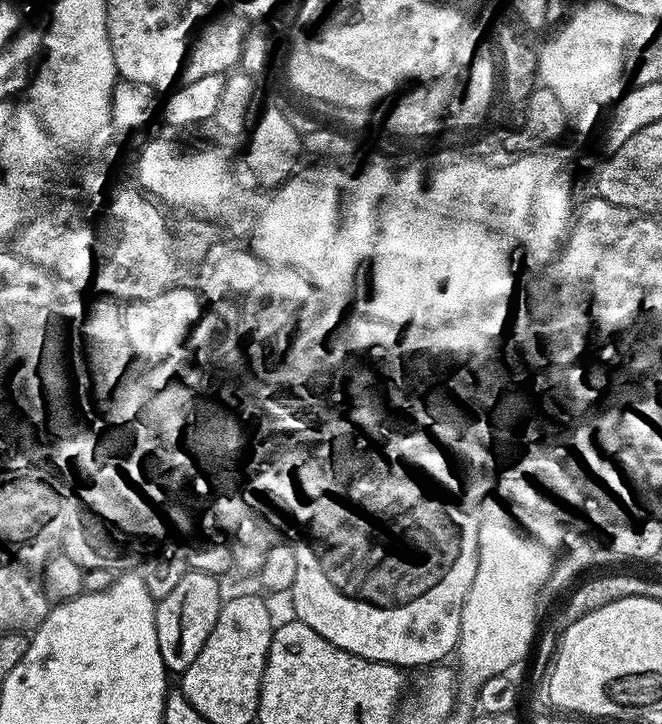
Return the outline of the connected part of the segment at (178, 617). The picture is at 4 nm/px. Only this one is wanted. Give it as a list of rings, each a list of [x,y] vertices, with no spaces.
[[[189,570],[182,574],[180,581],[159,600],[156,606],[156,629],[158,630],[158,650],[162,650],[162,662],[169,673],[182,674],[198,658],[202,646],[206,646],[206,638],[210,638],[210,630],[214,630],[214,622],[218,622],[218,614],[222,603],[220,596],[221,581],[205,572]]]

